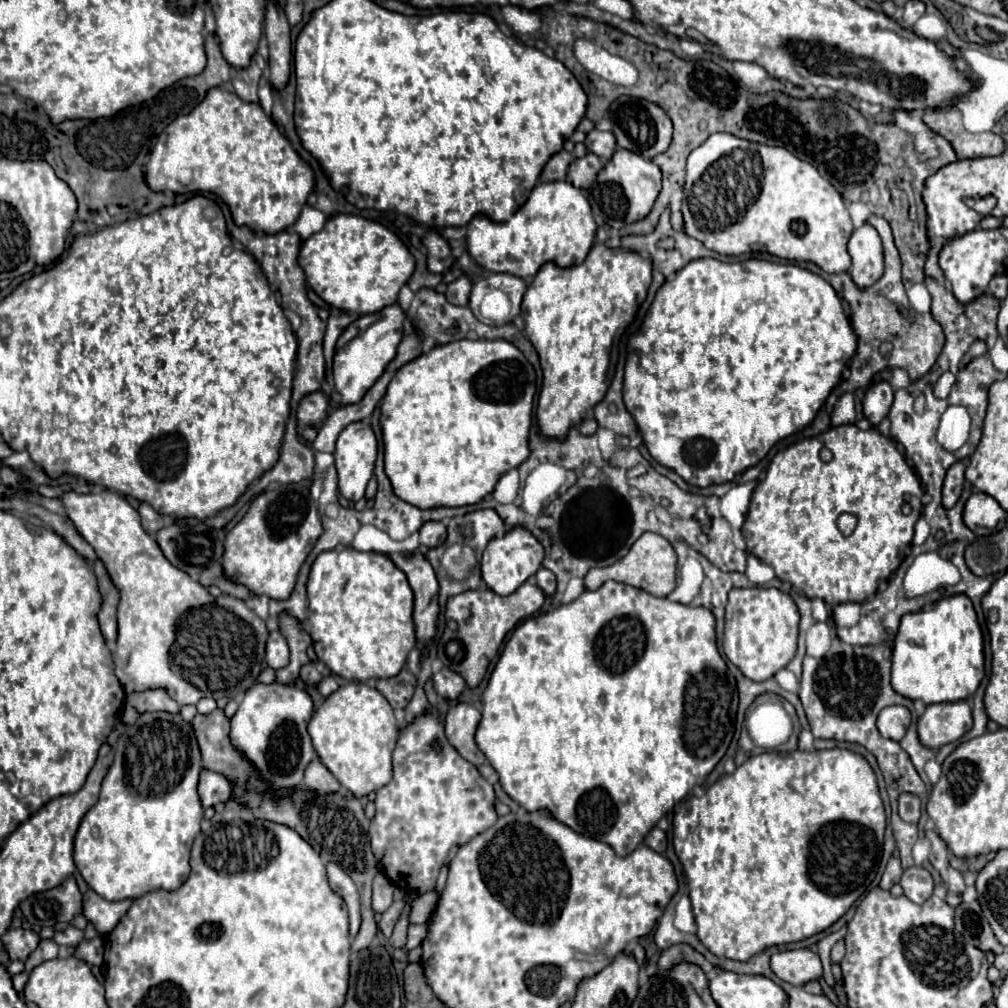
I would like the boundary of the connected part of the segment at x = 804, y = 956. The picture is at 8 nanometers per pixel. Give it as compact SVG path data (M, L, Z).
M807 948L783 950L771 956L771 970L785 982L803 986L805 982L821 978L821 960Z

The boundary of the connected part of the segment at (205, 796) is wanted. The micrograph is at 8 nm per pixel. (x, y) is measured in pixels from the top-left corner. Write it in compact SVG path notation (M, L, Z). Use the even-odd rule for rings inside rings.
M203 768L199 778L199 796L201 796L203 808L223 804L231 798L231 784L223 774Z

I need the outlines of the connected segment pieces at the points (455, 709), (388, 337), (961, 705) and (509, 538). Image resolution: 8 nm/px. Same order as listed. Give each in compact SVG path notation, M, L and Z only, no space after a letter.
M459 702L451 706L445 718L445 732L449 742L457 748L457 752L465 760L469 760L475 766L481 766L485 762L485 754L475 744L475 732L479 720L481 720L481 712L467 702Z
M399 304L387 306L381 314L365 314L359 316L337 340L335 346L335 362L333 362L333 386L339 394L335 400L335 408L359 402L365 392L377 382L387 364L395 358L397 346L403 338L403 310Z
M967 700L929 704L919 718L919 738L927 748L939 748L943 744L959 740L973 726L971 706Z
M515 526L511 530L507 530L501 538L493 538L481 558L481 572L483 572L483 580L487 582L487 586L497 592L499 596L507 596L511 592L515 592L529 576L533 576L539 568L541 562L545 558L545 550L541 546L541 542L527 530L521 526Z

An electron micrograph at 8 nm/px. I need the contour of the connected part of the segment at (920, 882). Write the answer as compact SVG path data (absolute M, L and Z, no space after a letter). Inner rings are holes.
M911 866L903 872L901 878L901 886L903 892L909 900L913 900L915 904L923 904L931 894L933 894L933 878L931 874L921 868L921 866Z

